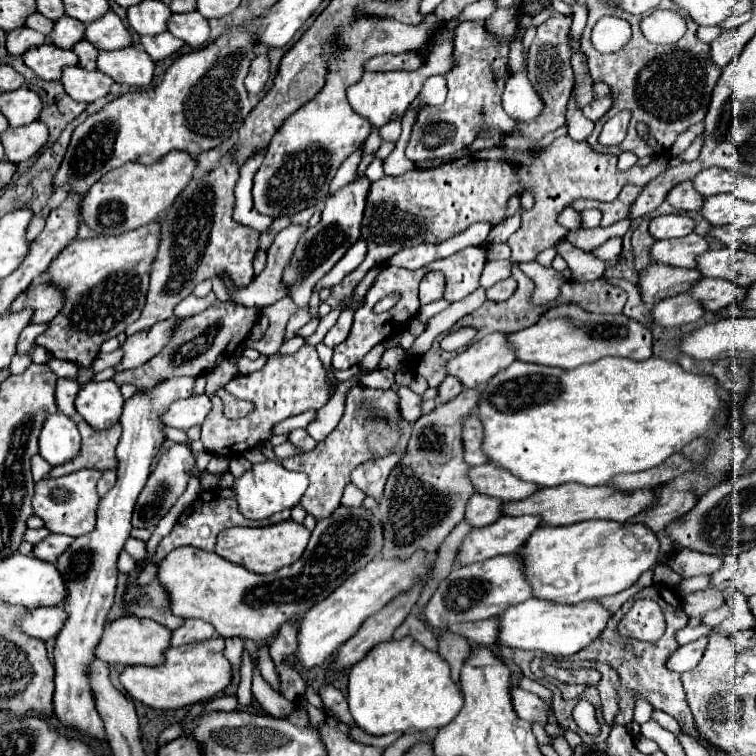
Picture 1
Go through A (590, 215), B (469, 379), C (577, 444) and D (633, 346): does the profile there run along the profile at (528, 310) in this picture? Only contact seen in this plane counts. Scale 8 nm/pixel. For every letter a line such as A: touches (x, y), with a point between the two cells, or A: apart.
A: apart
B: touches (491, 333)
C: apart
D: touches (528, 326)

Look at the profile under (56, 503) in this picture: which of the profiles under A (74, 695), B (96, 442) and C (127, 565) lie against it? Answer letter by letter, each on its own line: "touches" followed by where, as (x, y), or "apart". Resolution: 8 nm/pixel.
A: touches (95, 521)
B: touches (74, 472)
C: apart

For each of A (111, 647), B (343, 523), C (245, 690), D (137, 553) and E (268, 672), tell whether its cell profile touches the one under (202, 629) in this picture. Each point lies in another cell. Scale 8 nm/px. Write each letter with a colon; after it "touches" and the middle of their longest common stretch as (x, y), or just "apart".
A: touches (170, 638)
B: touches (204, 621)
C: apart
D: apart
E: apart

